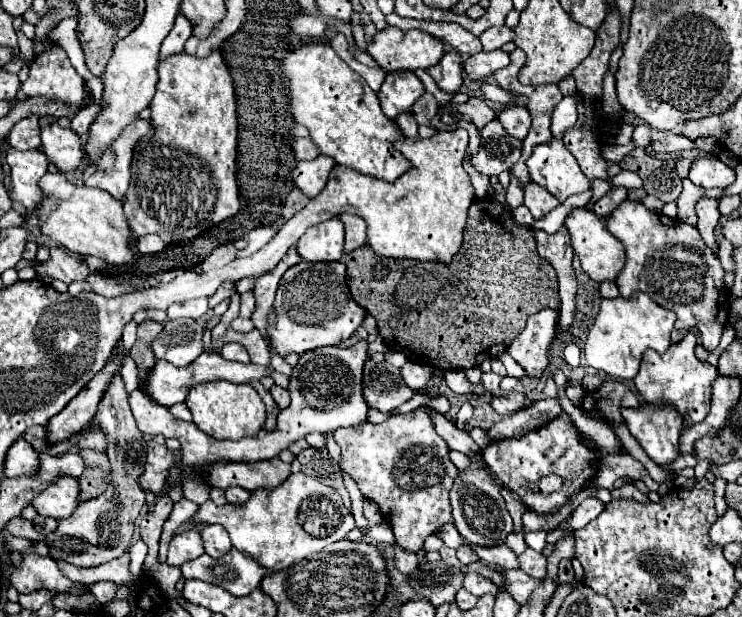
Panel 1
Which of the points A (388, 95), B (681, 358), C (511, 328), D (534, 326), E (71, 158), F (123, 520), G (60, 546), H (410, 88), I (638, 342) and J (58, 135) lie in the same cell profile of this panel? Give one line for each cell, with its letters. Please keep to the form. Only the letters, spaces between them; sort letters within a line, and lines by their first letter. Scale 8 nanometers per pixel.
A H
B
C
D
E J
F G
I

